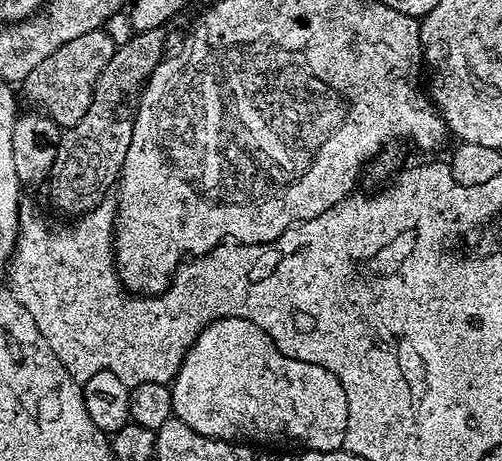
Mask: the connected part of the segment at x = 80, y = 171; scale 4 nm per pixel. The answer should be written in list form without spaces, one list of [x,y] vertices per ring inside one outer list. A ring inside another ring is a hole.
[[[167,27],[136,31],[135,35],[125,45],[115,48],[113,57],[101,69],[101,77],[97,77],[97,85],[93,89],[93,101],[89,101],[89,109],[85,109],[85,117],[77,121],[77,125],[66,128],[59,136],[57,157],[53,157],[53,169],[47,176],[45,190],[51,194],[51,203],[63,215],[78,217],[88,215],[95,206],[104,202],[107,190],[116,186],[123,173],[125,157],[129,153],[129,145],[133,141],[133,125],[135,114],[139,108],[139,95],[147,84],[147,79],[157,69],[157,65],[165,58],[167,47]]]

